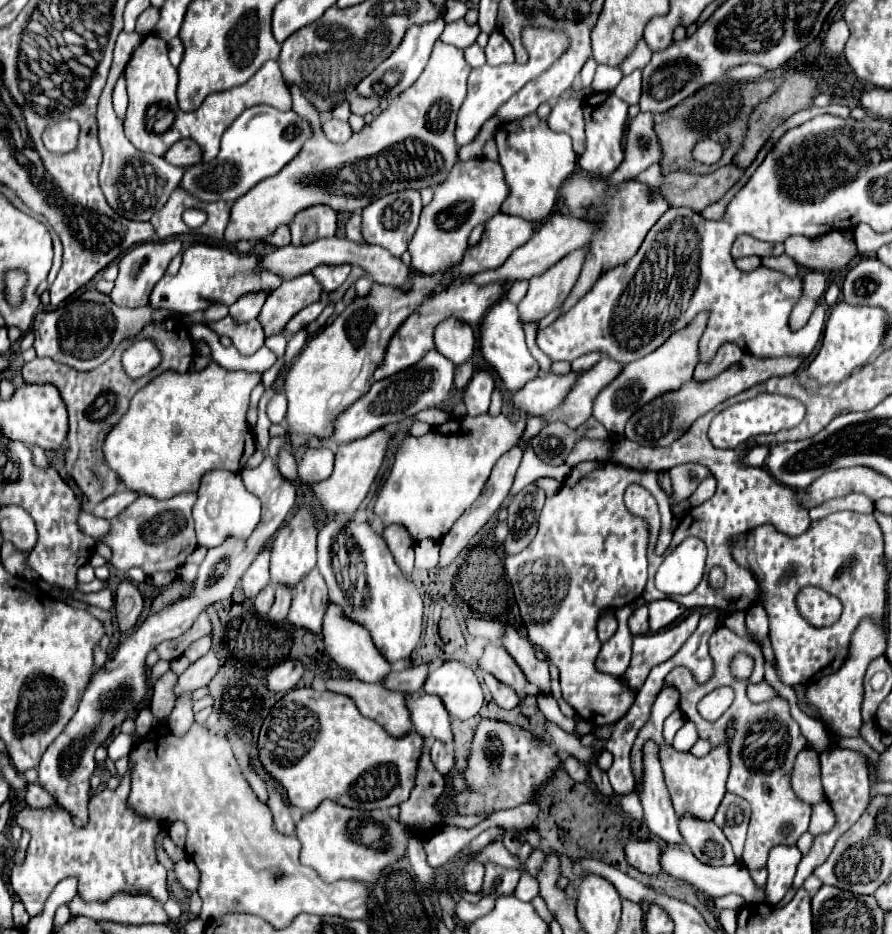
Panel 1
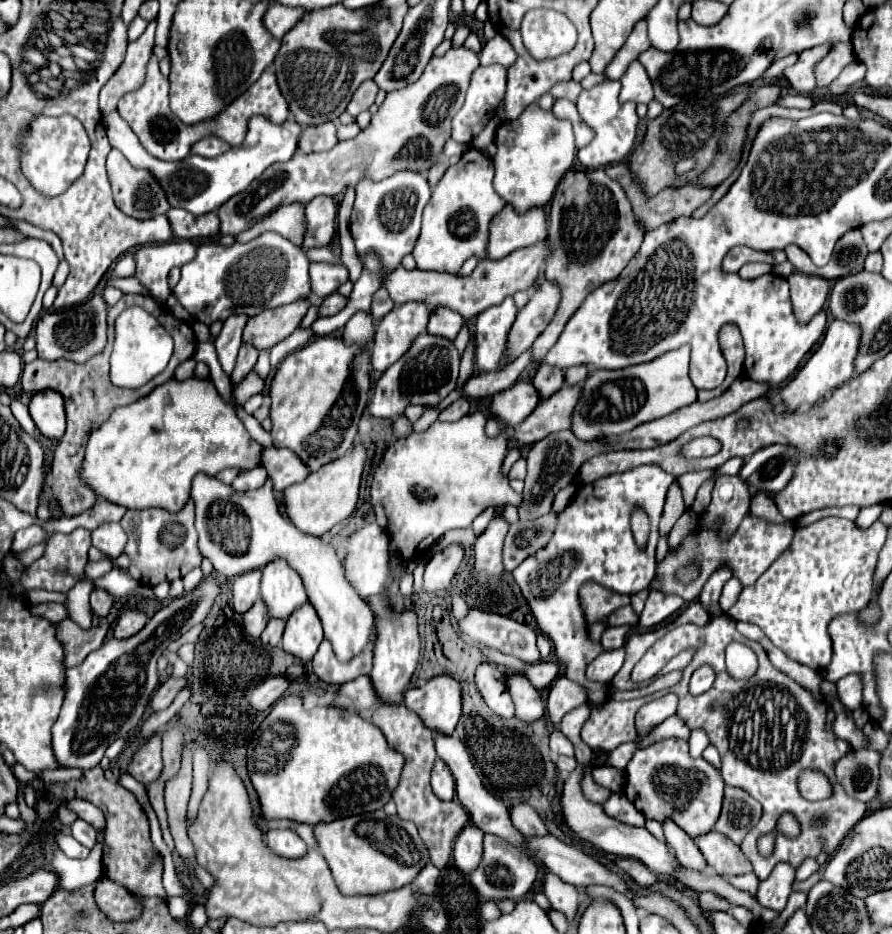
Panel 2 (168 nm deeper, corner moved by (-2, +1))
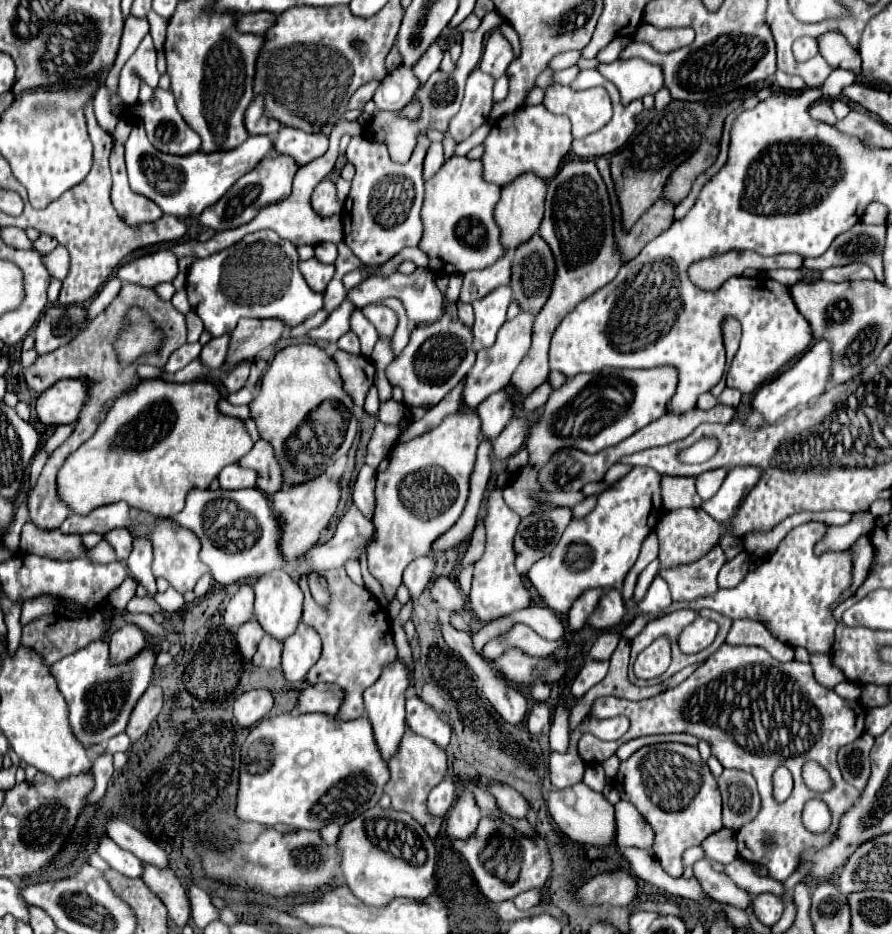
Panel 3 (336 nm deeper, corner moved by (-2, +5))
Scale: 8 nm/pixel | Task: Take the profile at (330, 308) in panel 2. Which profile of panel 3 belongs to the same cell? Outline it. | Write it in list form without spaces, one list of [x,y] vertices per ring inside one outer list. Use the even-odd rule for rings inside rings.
[[[415,269],[411,275],[403,275],[403,273],[391,273],[391,275],[375,275],[375,277],[367,277],[363,279],[361,285],[357,285],[355,289],[351,289],[347,293],[347,299],[351,299],[355,303],[355,307],[365,307],[369,303],[381,303],[387,297],[397,297],[405,311],[409,321],[413,323],[433,323],[437,319],[441,319],[443,311],[441,311],[441,303],[443,303],[443,293],[437,289],[433,273],[429,269]]]

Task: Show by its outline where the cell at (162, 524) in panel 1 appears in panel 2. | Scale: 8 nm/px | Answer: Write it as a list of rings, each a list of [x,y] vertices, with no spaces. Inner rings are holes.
[[[191,497],[179,511],[167,511],[167,509],[133,511],[133,509],[127,509],[127,513],[123,515],[123,519],[119,523],[121,523],[123,531],[127,533],[125,555],[131,561],[127,573],[133,579],[137,579],[141,585],[153,587],[161,581],[173,579],[175,573],[177,573],[177,579],[181,579],[191,569],[201,565],[203,557],[197,549],[195,505],[193,505]]]

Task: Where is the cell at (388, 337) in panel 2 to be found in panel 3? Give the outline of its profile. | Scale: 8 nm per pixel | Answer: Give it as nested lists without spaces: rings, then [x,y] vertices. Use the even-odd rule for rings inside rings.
[[[373,303],[373,305],[363,307],[361,311],[375,325],[375,329],[381,337],[391,337],[393,335],[395,327],[397,327],[397,315],[389,307],[385,307],[381,303]]]

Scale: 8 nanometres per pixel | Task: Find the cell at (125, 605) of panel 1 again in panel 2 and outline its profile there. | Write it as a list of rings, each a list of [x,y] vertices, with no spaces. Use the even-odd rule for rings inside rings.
[[[123,607],[123,611],[117,617],[115,623],[115,637],[117,639],[127,639],[129,635],[135,635],[137,631],[141,631],[141,627],[145,627],[147,623],[147,615],[141,609],[131,609],[131,607]]]

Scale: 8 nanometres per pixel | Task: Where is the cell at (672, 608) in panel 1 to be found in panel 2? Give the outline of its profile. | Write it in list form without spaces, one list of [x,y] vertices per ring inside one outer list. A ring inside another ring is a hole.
[[[649,593],[645,609],[641,613],[641,627],[651,629],[665,619],[669,619],[673,613],[677,613],[681,607],[684,607],[685,601],[675,595],[663,595],[663,593]]]

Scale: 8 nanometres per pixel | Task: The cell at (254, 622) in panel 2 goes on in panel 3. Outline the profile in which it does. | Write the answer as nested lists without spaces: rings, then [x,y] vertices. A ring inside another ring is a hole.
[[[253,619],[253,623],[245,623],[245,627],[239,627],[237,647],[239,647],[239,653],[245,661],[251,661],[251,657],[255,655],[257,645],[259,645],[263,635],[265,635],[265,631],[261,631],[261,627],[257,627],[255,619]]]

